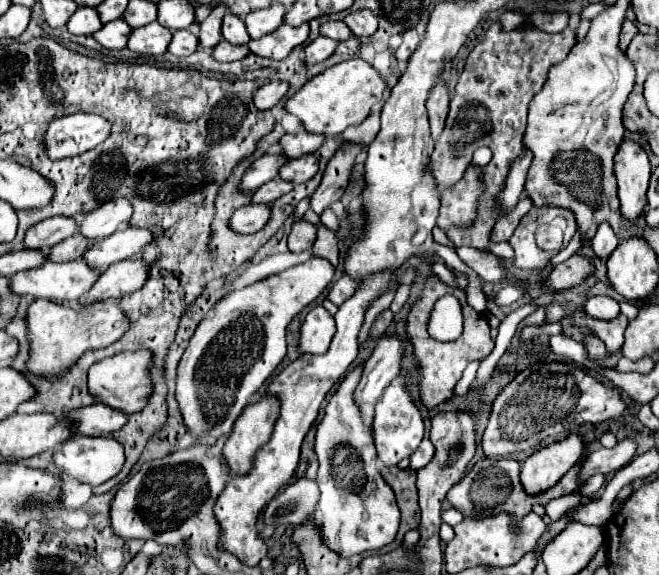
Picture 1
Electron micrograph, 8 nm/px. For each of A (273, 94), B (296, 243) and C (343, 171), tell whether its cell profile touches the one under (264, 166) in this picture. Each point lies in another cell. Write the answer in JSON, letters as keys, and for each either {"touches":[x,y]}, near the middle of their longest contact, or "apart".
{"A":"apart","B":"apart","C":"apart"}

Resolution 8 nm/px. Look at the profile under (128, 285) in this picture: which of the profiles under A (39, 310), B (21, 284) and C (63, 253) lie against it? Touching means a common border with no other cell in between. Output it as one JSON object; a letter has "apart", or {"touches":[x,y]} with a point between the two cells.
{"A":{"touches":[99,300]},"B":{"touches":[93,284]},"C":"apart"}

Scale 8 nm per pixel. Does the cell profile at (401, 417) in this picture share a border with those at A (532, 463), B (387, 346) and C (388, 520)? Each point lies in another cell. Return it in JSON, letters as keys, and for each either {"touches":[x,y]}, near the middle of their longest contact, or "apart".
{"A":"apart","B":{"touches":[385,388]},"C":{"touches":[374,448]}}

